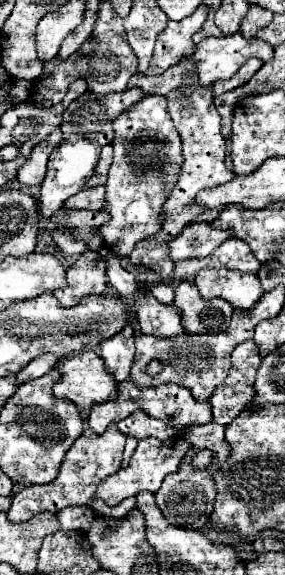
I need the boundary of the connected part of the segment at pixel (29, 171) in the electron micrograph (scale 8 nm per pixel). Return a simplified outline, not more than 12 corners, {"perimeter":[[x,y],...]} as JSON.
{"perimeter":[[61,130],[39,142],[17,180],[39,186],[45,178],[49,154],[61,142]]}

